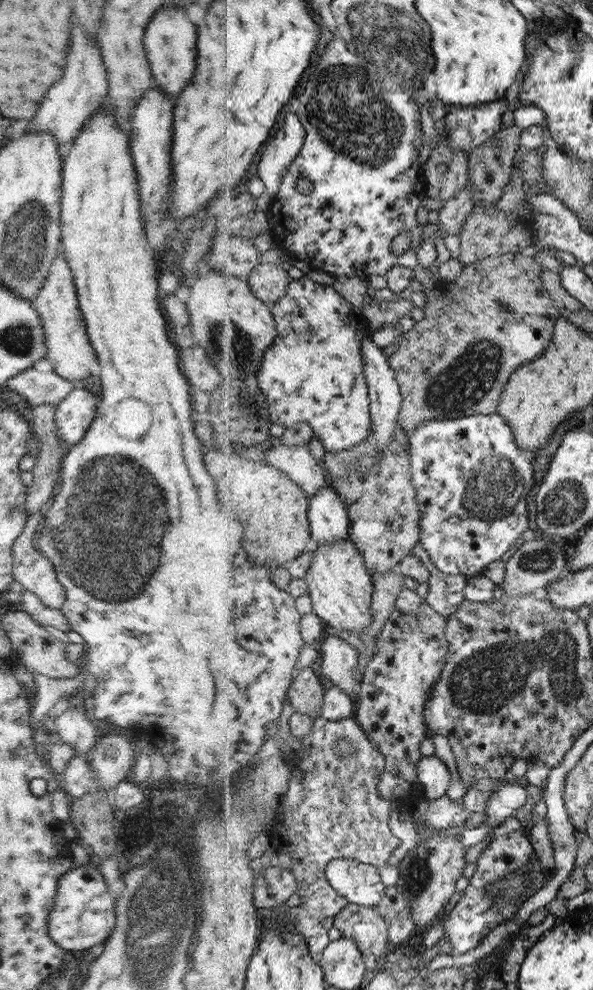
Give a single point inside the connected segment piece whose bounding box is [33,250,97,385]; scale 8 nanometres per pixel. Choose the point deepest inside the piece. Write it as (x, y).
(68, 348)

